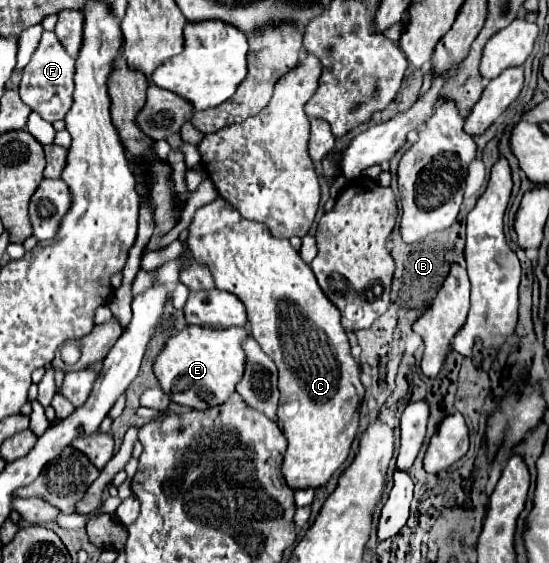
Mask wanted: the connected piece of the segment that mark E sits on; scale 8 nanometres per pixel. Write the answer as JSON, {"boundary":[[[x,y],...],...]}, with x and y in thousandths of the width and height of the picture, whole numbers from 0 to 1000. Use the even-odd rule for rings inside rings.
{"boundary":[[[344,577],[341,584],[319,591],[286,631],[279,648],[293,691],[311,705],[311,712],[352,726],[381,726],[410,716],[428,698],[428,687],[443,670],[450,645],[443,602],[454,599],[457,588],[446,581],[377,584],[362,577]]]}

